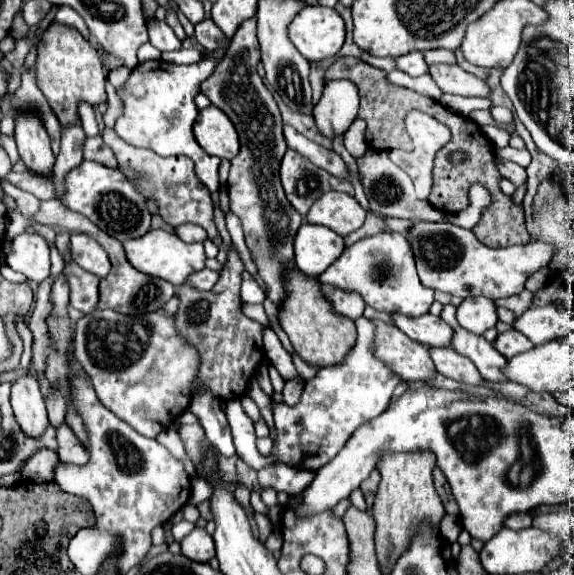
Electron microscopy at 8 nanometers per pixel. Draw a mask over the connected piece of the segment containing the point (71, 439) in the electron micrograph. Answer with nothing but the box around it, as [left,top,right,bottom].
[57,425,89,465]

